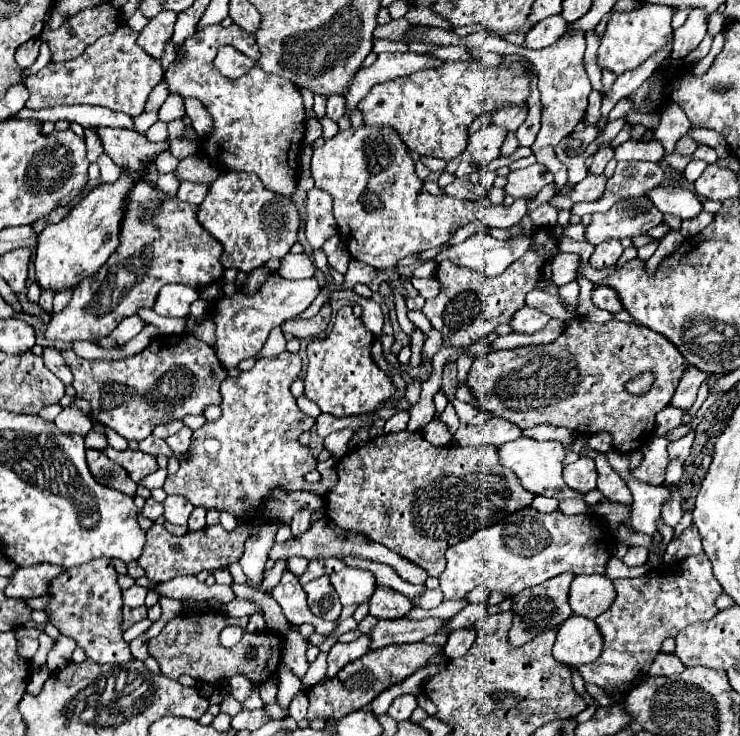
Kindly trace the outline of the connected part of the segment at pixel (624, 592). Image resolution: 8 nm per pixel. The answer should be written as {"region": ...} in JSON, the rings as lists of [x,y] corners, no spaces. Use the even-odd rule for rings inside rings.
{"region":[[[705,554],[687,556],[663,568],[653,568],[639,578],[615,580],[617,598],[607,610],[595,618],[605,646],[593,664],[579,666],[585,682],[593,682],[603,690],[629,692],[641,678],[649,674],[649,666],[661,650],[667,636],[677,636],[683,628],[695,622],[709,620],[717,614],[715,600],[723,592],[711,572]]]}

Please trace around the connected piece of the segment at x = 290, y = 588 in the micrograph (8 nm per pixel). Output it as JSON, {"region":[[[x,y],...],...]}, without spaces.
{"region":[[[289,570],[283,572],[281,582],[271,590],[271,596],[277,600],[277,604],[281,606],[283,614],[289,622],[293,622],[293,624],[311,622],[317,628],[317,634],[323,634],[323,636],[333,632],[335,622],[325,622],[311,614],[303,586],[297,582],[297,576],[291,574]]]}

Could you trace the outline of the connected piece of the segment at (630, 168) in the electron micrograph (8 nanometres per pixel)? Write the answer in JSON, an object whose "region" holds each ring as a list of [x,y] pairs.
{"region":[[[617,162],[613,178],[607,180],[607,188],[601,200],[597,202],[581,202],[573,206],[573,214],[595,214],[609,210],[621,198],[637,198],[647,190],[659,186],[663,182],[663,170],[653,162]]]}

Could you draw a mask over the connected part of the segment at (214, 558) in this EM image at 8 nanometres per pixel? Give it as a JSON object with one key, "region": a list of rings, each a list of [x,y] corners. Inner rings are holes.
{"region":[[[155,524],[151,530],[147,530],[147,542],[145,542],[145,550],[139,558],[139,566],[147,572],[149,580],[155,582],[165,582],[175,578],[177,574],[199,574],[201,570],[219,570],[225,568],[233,562],[237,562],[243,554],[243,544],[245,538],[249,536],[249,526],[241,524],[235,528],[235,532],[225,532],[221,528],[221,524],[217,526],[209,526],[197,532],[187,532],[183,536],[173,536],[165,530],[165,526]]]}

